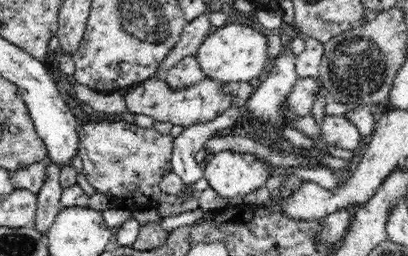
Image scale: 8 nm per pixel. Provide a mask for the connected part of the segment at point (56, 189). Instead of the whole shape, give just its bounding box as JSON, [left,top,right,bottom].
[36,158,63,233]

